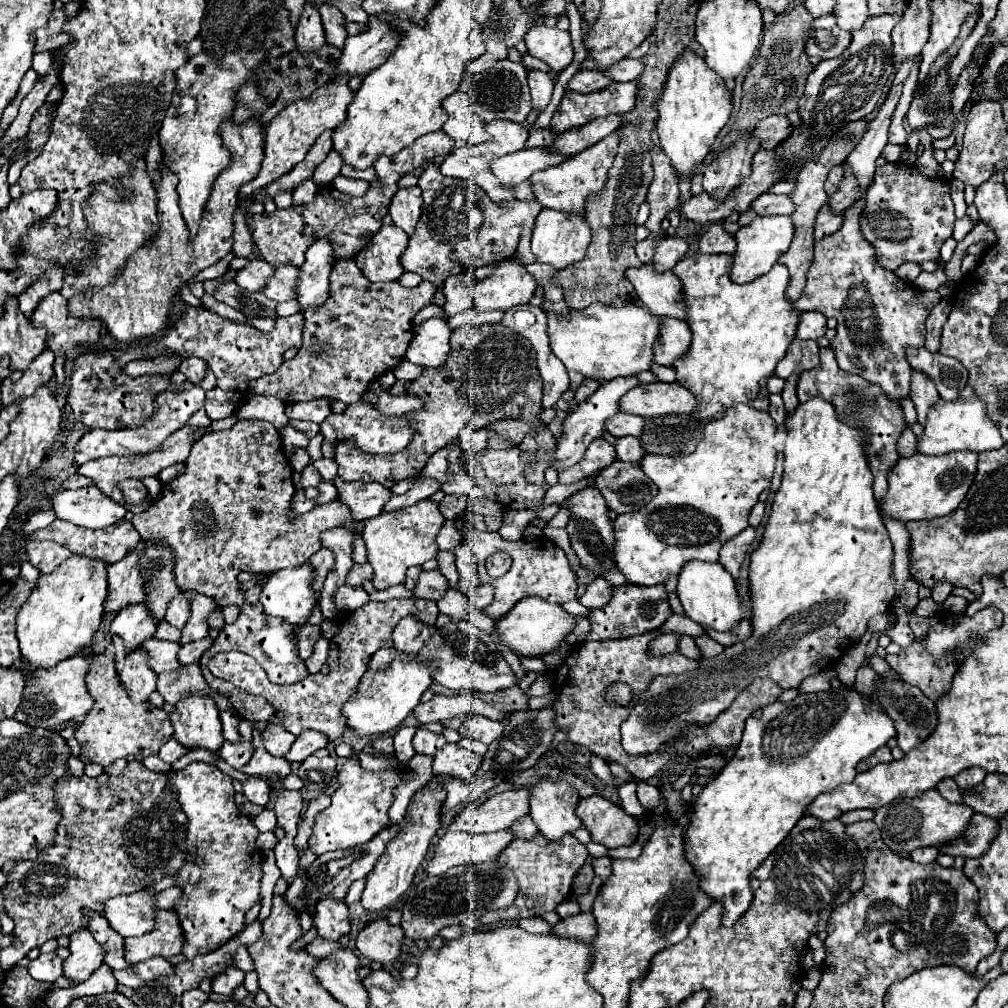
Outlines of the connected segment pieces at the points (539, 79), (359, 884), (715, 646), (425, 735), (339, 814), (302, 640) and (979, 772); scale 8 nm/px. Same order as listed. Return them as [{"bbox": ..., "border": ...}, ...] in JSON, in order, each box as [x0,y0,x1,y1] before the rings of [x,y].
[{"bbox":[528,70,554,114],"border":[[[528,70],[528,84],[530,84],[530,94],[532,94],[532,108],[542,114],[552,98],[554,82],[548,72],[540,70]]]},{"bbox":[344,878,366,904],"border":[[[362,878],[362,880],[356,880],[356,882],[354,882],[354,884],[348,888],[344,902],[346,902],[346,904],[360,902],[360,896],[362,896],[362,890],[364,890],[364,884],[366,884],[366,880],[364,880],[364,878]]]},{"bbox":[696,636,724,660],"border":[[[710,636],[696,638],[696,644],[698,644],[700,652],[702,652],[702,658],[708,658],[708,660],[716,658],[716,656],[720,656],[724,652],[724,646],[720,646],[718,642],[714,642]]]},{"bbox":[412,728,448,756],"border":[[[418,728],[412,744],[414,744],[414,750],[416,750],[418,754],[434,756],[444,744],[448,744],[448,740],[446,740],[442,734],[434,734],[434,732],[426,732],[426,730]]]},{"bbox":[308,758,406,856],"border":[[[346,758],[340,770],[340,788],[332,794],[332,804],[316,816],[314,832],[308,840],[310,850],[322,856],[328,850],[346,850],[356,844],[372,840],[378,832],[388,828],[388,808],[392,806],[392,788],[400,784],[406,770],[366,770],[358,758]]]},{"bbox":[296,624,322,660],"border":[[[300,624],[300,628],[296,628],[296,636],[298,636],[298,654],[302,660],[308,660],[314,652],[314,644],[322,638],[322,630],[320,626],[314,624]]]},{"bbox":[954,768,986,792],"border":[[[968,768],[968,770],[960,772],[954,780],[956,780],[956,784],[958,784],[964,792],[968,792],[968,790],[972,790],[974,786],[982,784],[984,776],[986,776],[986,772],[984,772],[982,768]]]}]

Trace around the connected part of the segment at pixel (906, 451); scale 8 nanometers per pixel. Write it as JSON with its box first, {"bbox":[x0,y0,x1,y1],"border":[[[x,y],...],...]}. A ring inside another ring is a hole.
{"bbox":[898,426,918,456],"border":[[[906,426],[900,440],[898,440],[898,454],[900,456],[912,456],[916,452],[916,442],[918,442],[918,438],[910,430],[910,426]]]}

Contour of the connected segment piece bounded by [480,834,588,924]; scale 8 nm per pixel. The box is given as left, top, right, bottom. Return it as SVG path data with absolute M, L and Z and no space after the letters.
M540 834L532 840L516 838L508 848L504 848L504 852L500 852L498 864L504 868L512 868L512 874L516 876L516 882L520 886L518 896L512 902L512 906L484 914L480 918L482 924L514 918L532 918L556 910L558 904L570 896L574 876L584 866L586 858L588 858L586 846L582 846L574 836L564 836L560 842L550 842Z

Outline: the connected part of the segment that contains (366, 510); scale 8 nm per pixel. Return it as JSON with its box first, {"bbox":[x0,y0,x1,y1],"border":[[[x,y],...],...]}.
{"bbox":[334,478,392,522],"border":[[[338,478],[334,484],[338,488],[340,502],[344,502],[352,510],[352,516],[358,522],[378,516],[384,504],[392,498],[392,490],[376,482],[342,482]]]}

